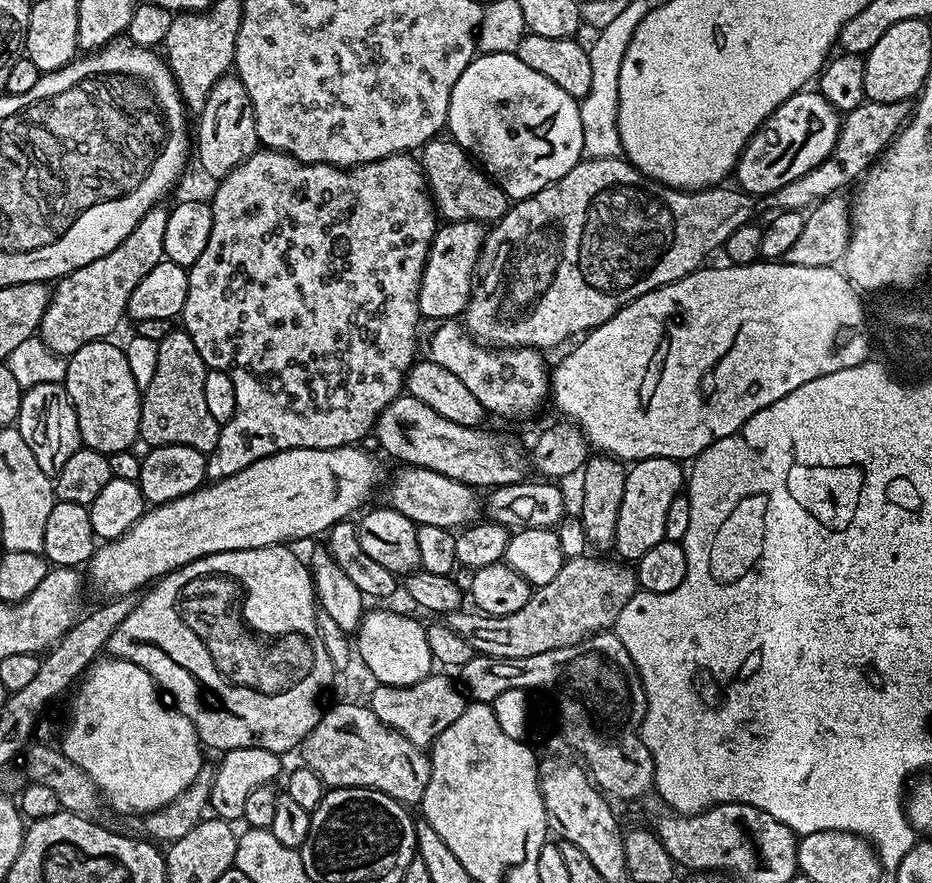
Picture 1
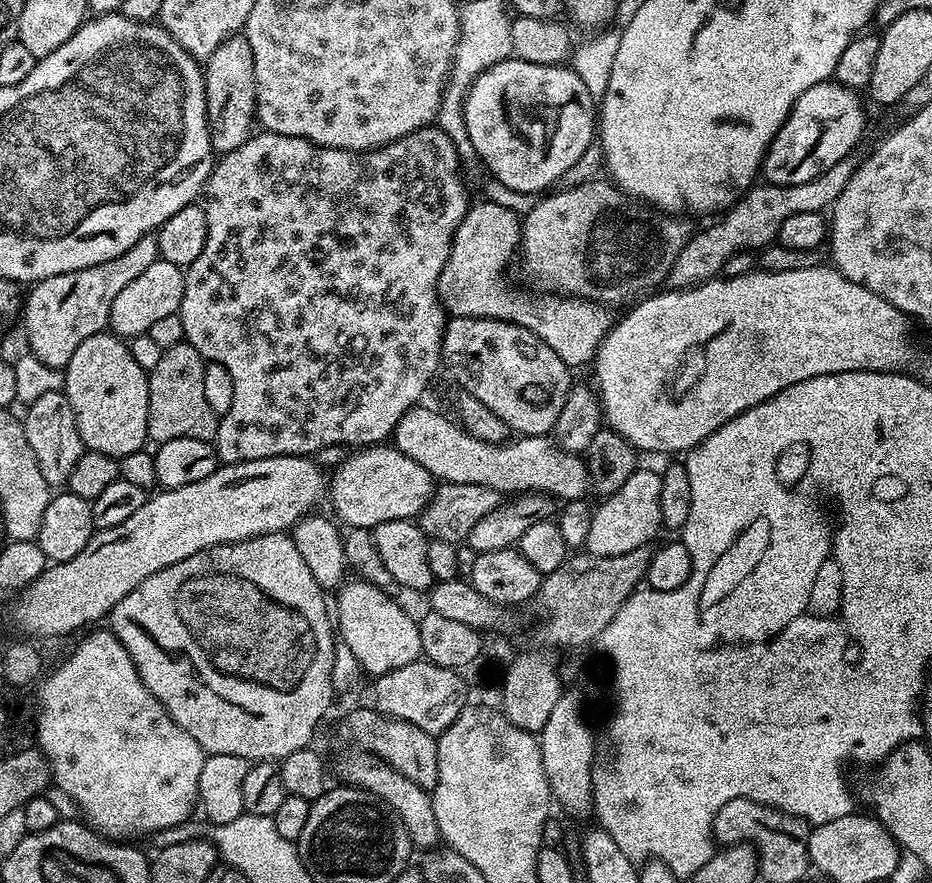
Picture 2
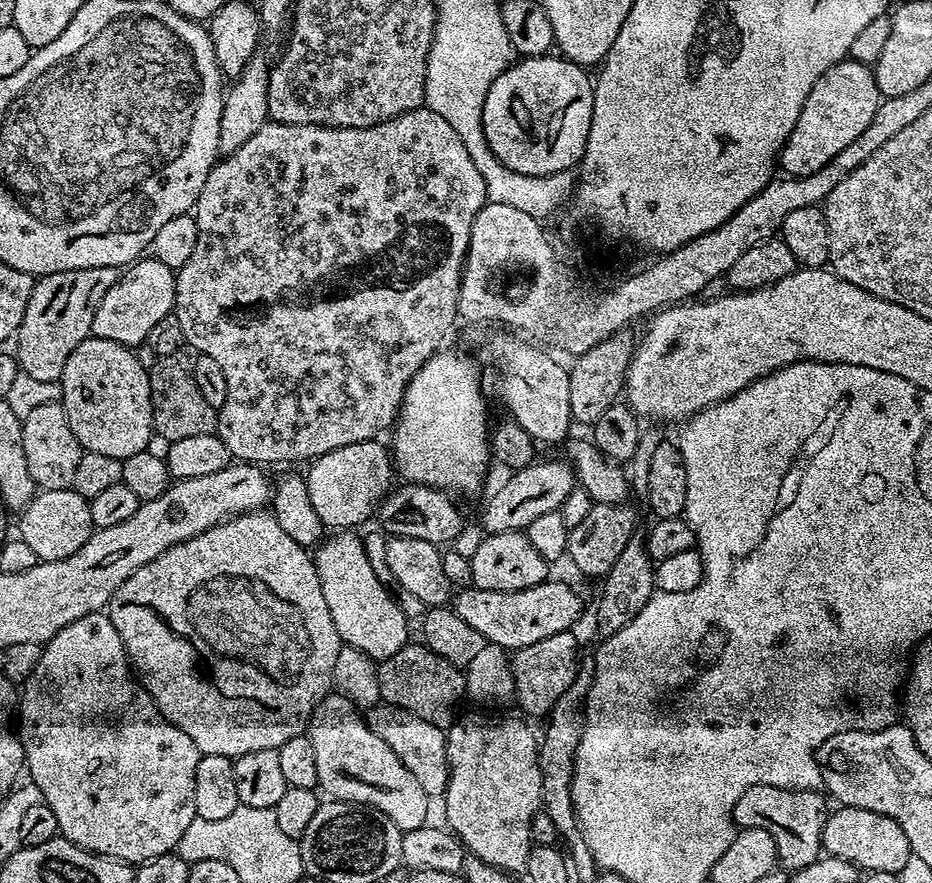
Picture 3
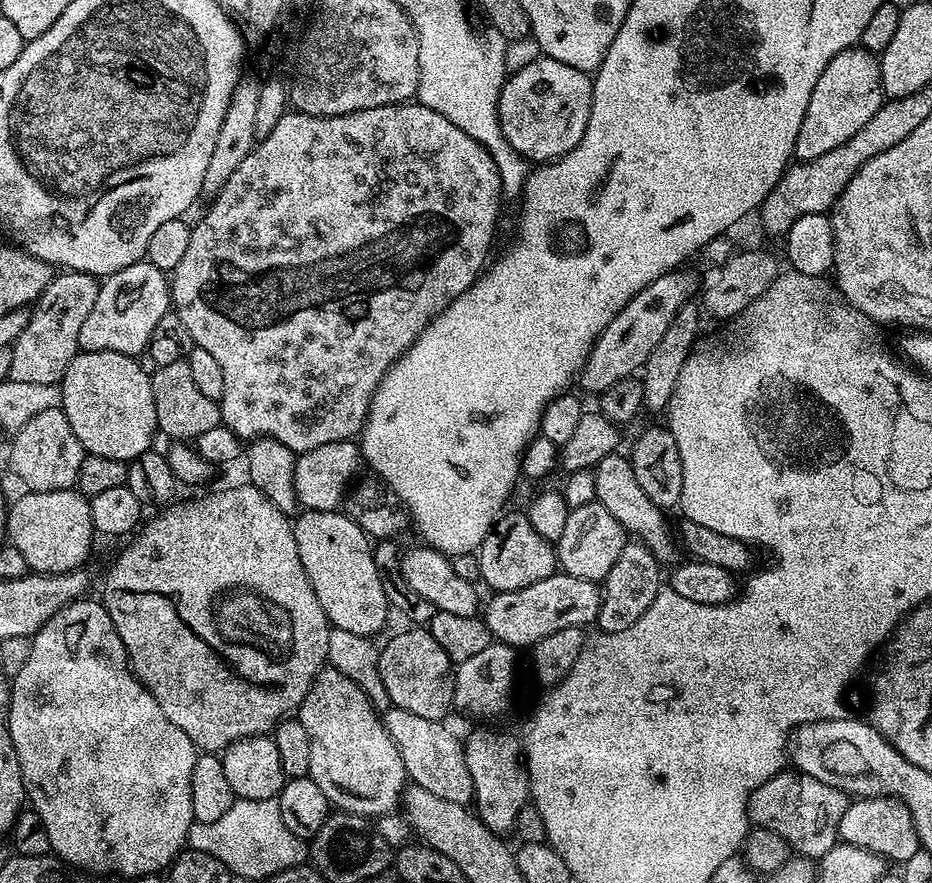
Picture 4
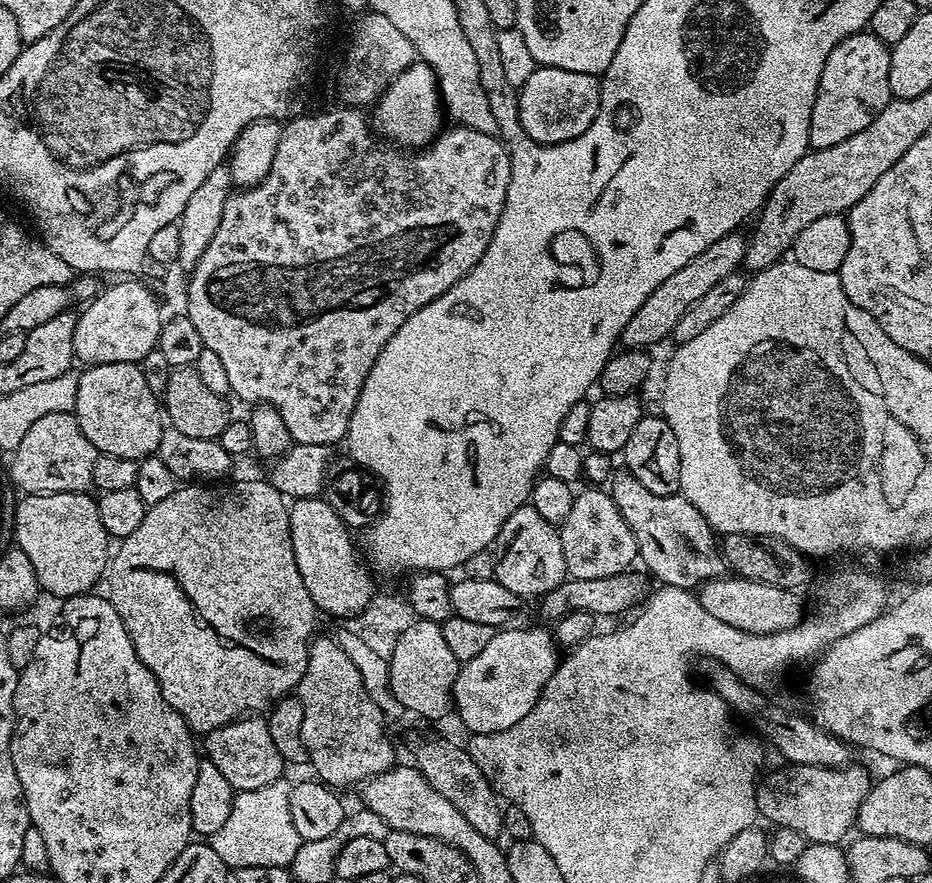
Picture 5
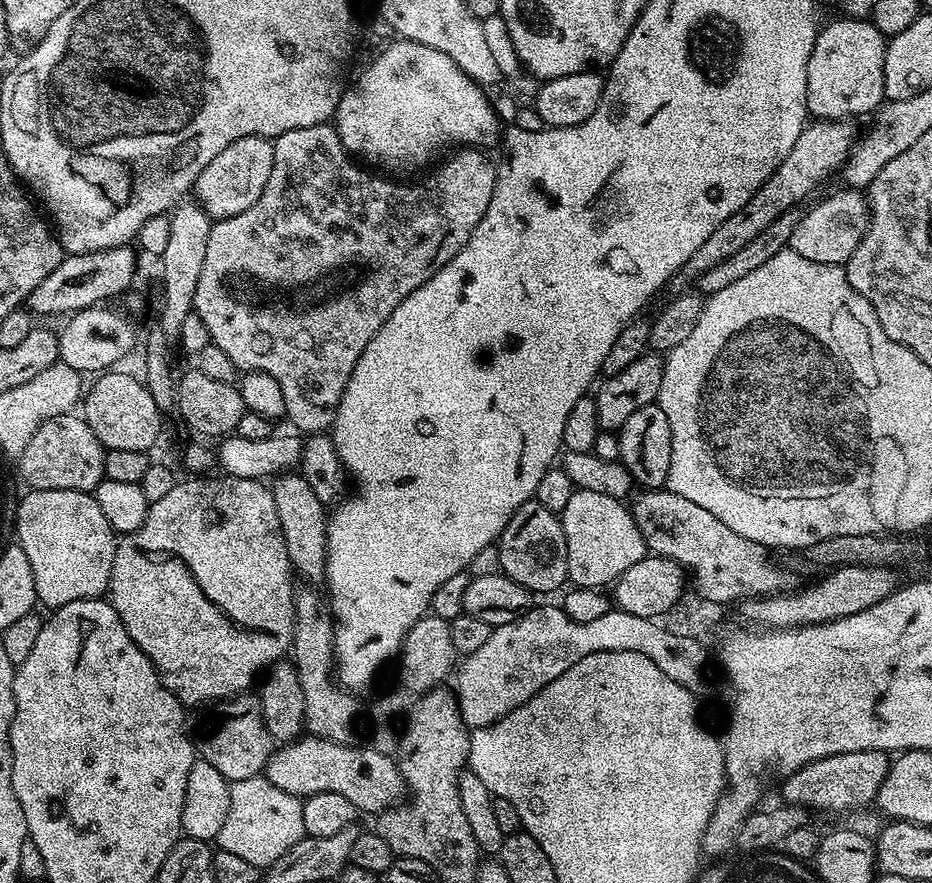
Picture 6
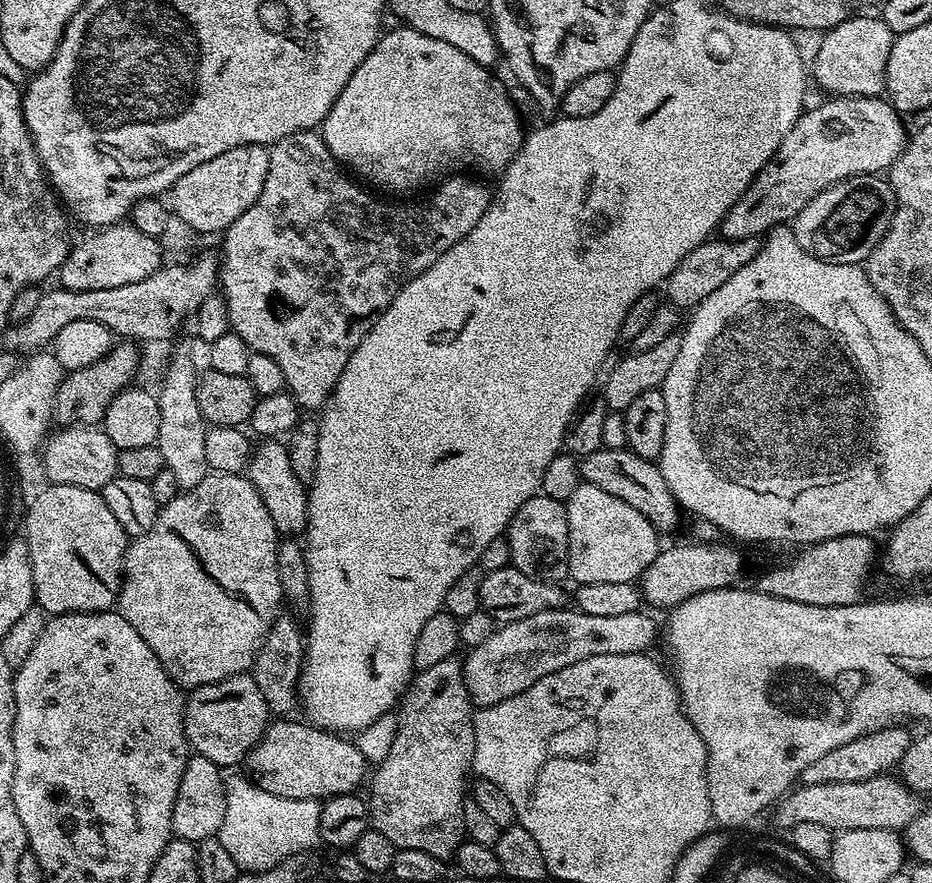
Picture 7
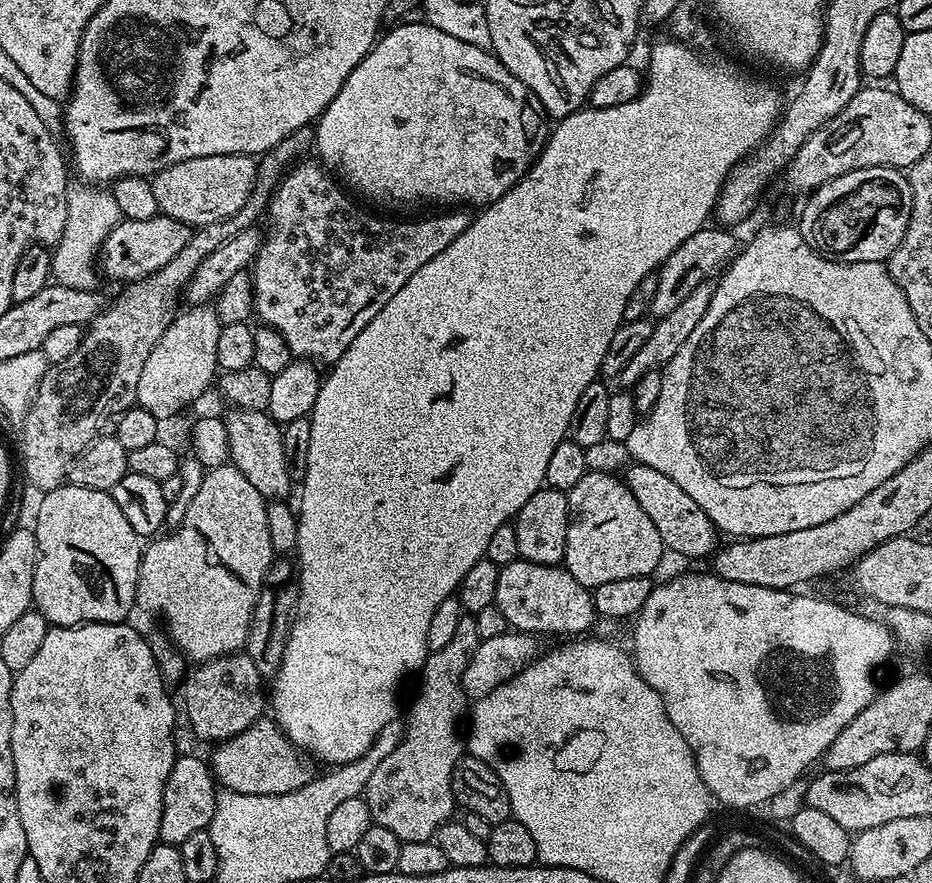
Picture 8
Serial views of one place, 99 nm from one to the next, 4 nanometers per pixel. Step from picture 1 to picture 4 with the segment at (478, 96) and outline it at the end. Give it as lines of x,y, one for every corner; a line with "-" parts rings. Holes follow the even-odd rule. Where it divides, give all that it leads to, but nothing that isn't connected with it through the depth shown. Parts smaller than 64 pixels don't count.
541,55
539,59
522,65
513,76
511,73
505,79
504,87
500,89
500,100
496,104
496,113
506,142
510,142
510,146
514,146
514,150
518,150
525,160
551,162
572,152
586,130
586,122
592,113
593,77
582,70
574,70
574,66
566,66
566,62
551,60
549,56

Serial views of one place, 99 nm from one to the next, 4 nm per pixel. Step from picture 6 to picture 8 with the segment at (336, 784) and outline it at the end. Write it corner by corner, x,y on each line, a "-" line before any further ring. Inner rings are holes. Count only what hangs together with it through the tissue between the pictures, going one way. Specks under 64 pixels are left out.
261,718
242,734
229,740
221,740
215,745
216,753
210,756
212,775
219,787
238,794
262,794
281,796
287,792
297,792
314,779
313,757
292,742
272,718

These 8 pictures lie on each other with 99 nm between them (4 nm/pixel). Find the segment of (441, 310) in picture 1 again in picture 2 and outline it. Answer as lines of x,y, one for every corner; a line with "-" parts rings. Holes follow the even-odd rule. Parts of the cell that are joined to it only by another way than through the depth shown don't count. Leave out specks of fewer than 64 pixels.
478,200
469,207
468,212
463,216
462,222
459,223
458,230
455,231
455,236
452,239
450,257
448,257
446,266
442,268
442,272
439,275
438,286
436,287
436,292
439,294
440,303
445,308
445,311
451,316
458,317
490,317
492,319
498,319
502,321
510,321
512,324
520,325
523,328
530,330
535,334
536,337
542,338
550,350
554,350
554,354
558,354
558,358
562,358
562,362
566,362
569,369
577,370
583,364
588,363
588,365
595,359
596,350
598,346
604,341
604,335
612,329
614,323
614,315
612,316
613,309
606,304
597,304
594,300
584,300
580,296
565,296
563,294
526,294
520,290
507,290
504,287
504,272
506,270
506,264
509,262
511,256
515,255
520,242
520,225
521,221
519,215
514,213
508,207
500,206
498,203
490,203
485,200

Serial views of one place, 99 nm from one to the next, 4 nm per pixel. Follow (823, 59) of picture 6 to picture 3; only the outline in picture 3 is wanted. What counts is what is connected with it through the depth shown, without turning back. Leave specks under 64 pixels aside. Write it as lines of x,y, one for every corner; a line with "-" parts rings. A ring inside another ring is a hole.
845,58
830,66
826,74
814,82
802,106
802,114
798,114
798,122
794,130
790,130
790,138
779,154
779,167
784,167
788,171
785,173
792,178
822,170
822,166
832,161
834,154
846,150
846,146
870,126
870,118
874,118
874,110
878,110
881,99
876,73
869,65

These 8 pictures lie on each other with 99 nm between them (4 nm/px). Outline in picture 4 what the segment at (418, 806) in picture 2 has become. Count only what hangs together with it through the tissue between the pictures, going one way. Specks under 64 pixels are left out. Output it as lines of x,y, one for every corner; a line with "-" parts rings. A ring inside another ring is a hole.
326,666
316,676
316,681
310,686
310,690
306,694
306,698
300,704
298,709
298,719
302,722
302,726
306,730
306,738
310,738
310,770
308,776
318,786
318,790
322,790
322,794
326,794
329,805
333,809
341,812
350,812
354,816
363,816
365,818
379,818
395,813
402,804
402,793
409,783
408,771
404,769
402,762
402,754
398,754
398,750
394,746
394,742
390,738
390,734
384,729
384,721
381,713
378,711
375,704
370,702
370,698
358,686
358,682
354,682
340,672
338,668

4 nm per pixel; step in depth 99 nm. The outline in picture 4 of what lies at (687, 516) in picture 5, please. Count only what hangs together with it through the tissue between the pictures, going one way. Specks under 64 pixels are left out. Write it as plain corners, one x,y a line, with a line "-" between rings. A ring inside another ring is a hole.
619,451
611,452
602,462
598,462
594,469
596,473
596,503
606,506
614,518
624,527
625,533
631,534
637,541
643,543
653,552
656,560
664,566
677,563
678,540
674,535
674,528
668,525
665,509
659,508
650,498
646,498
646,490
638,486
634,478
632,461
627,455
620,456

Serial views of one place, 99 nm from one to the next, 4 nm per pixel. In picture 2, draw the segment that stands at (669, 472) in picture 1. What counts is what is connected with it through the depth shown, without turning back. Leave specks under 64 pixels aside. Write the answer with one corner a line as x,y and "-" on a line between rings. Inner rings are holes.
637,467
635,472
622,482
622,486
612,496
603,497
595,505
590,534
586,534
584,548
590,556
613,556
627,554
630,550
638,550
638,546
652,544
656,531
661,531
660,498
662,496
662,482
660,472

